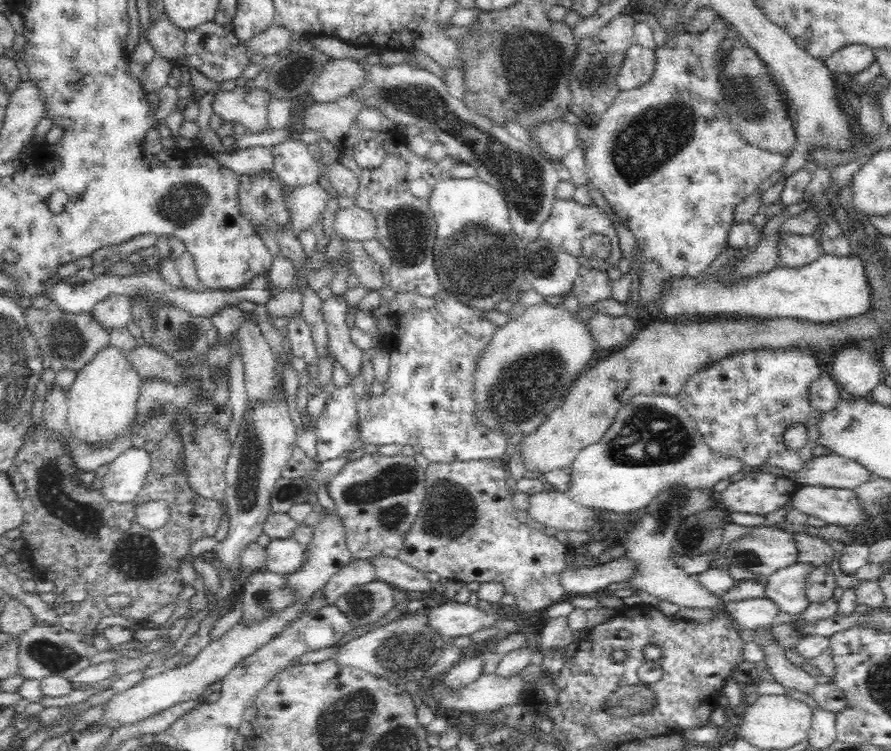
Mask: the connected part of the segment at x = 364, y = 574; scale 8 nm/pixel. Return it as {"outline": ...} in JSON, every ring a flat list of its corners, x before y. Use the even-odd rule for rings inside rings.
{"outline":[[353,559,347,566,333,574,332,578,320,590,324,604,332,606,350,589,374,581,374,567,369,560]]}

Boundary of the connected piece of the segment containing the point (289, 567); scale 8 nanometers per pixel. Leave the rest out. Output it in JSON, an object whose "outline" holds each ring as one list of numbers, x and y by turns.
{"outline":[[292,537,271,539,265,550,264,570,279,575,290,574,305,560,305,548]]}

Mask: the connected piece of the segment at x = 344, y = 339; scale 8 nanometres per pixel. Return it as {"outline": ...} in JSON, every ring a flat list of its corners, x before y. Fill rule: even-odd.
{"outline":[[332,294,322,300,322,315,326,324,329,339,329,350,336,361,344,366,349,378,356,376,365,359,365,353,360,351,350,339,347,325,349,310,346,294]]}

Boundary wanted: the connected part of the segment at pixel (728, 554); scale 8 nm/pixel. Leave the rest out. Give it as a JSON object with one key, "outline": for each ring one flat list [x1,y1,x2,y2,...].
{"outline":[[763,524,750,527,750,530,746,530,740,538,728,542,722,558,728,560,729,568,736,566,752,572,755,576,770,576,777,569,783,569,797,563,797,555,794,537,792,537,790,530]]}

